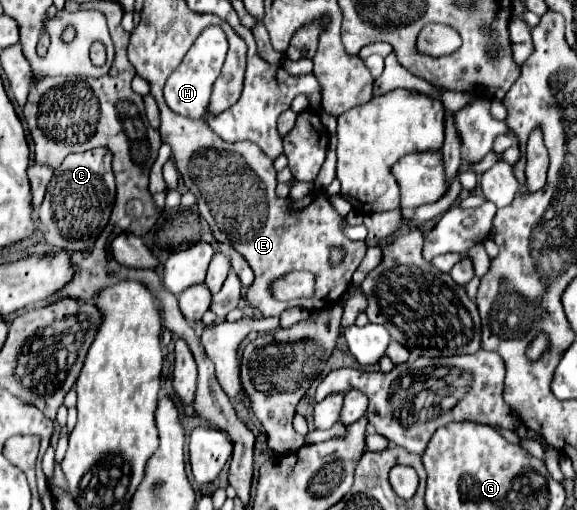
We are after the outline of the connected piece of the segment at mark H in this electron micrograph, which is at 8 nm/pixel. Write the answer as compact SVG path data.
M209 26L201 32L201 36L193 42L189 52L185 54L179 68L169 76L165 84L165 100L167 106L181 116L187 118L205 118L209 112L209 98L213 82L217 80L217 74L221 72L221 64L227 54L227 38L219 26Z

